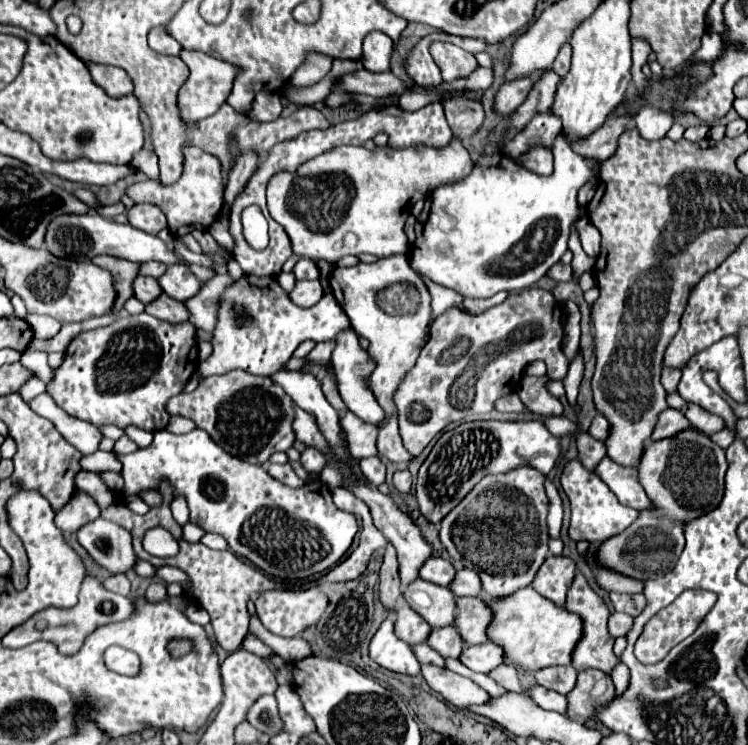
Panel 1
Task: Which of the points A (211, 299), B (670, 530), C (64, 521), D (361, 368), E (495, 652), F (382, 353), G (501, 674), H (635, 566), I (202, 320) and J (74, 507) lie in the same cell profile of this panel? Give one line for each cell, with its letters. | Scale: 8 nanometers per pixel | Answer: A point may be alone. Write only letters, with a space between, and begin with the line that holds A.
A I
B H
C J
D
E
F
G

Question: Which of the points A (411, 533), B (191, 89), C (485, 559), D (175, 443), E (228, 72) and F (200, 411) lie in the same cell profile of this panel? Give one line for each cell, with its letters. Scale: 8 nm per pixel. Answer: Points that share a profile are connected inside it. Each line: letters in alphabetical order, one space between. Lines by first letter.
A
B E
C
D
F

